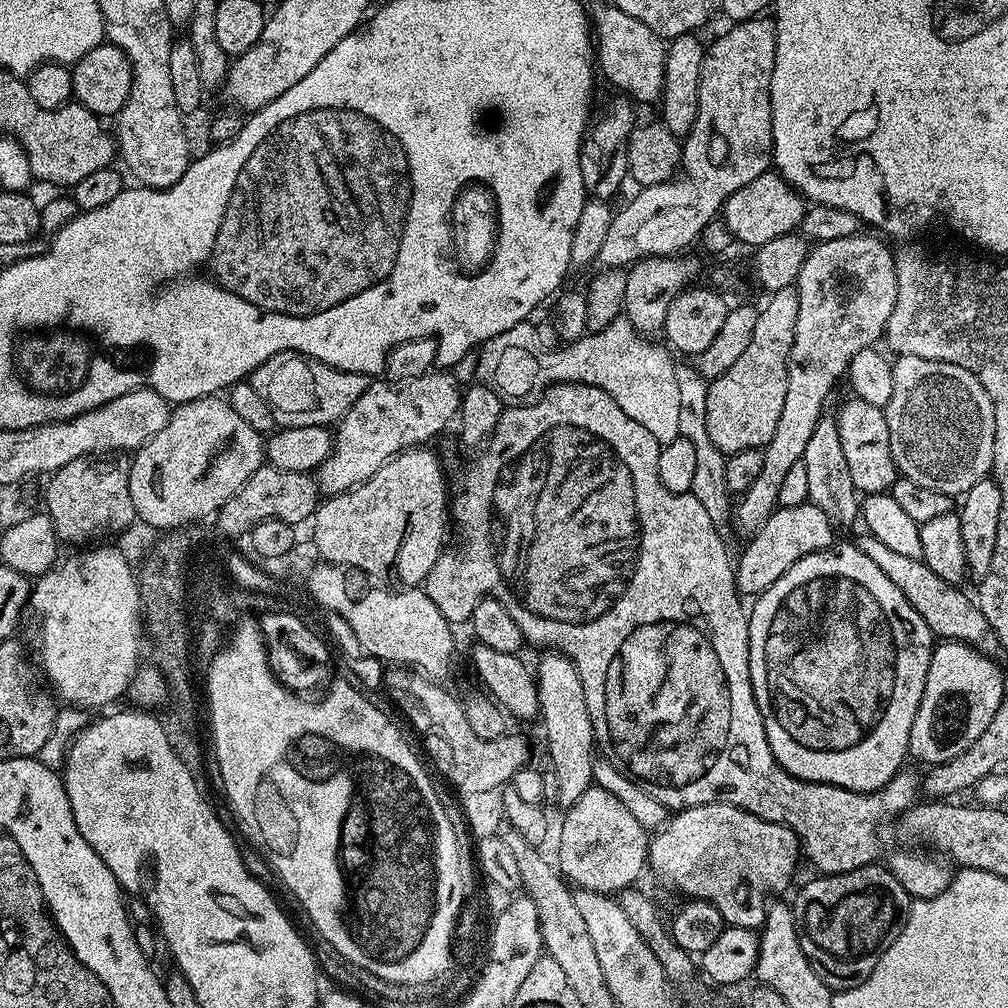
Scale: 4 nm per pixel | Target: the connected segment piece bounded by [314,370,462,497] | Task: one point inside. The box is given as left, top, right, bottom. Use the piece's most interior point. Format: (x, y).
(390, 418)

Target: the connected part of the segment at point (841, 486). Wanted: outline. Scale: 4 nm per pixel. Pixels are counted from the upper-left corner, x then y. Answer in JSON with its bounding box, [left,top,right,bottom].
[802,417,860,529]

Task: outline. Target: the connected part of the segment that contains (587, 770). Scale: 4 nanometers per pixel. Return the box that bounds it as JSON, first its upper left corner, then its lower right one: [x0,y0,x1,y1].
[534,650,598,809]

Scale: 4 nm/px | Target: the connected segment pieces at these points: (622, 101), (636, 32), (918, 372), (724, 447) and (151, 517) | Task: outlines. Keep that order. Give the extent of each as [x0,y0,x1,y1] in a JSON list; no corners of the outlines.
[[580,94,638,202],[590,2,666,105],[884,356,994,498],[706,287,798,454],[127,395,266,530]]

